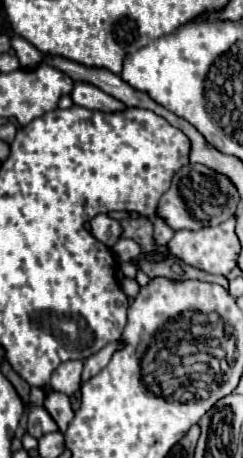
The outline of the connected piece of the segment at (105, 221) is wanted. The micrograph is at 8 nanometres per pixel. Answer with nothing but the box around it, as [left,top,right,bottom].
[90,214,122,248]

